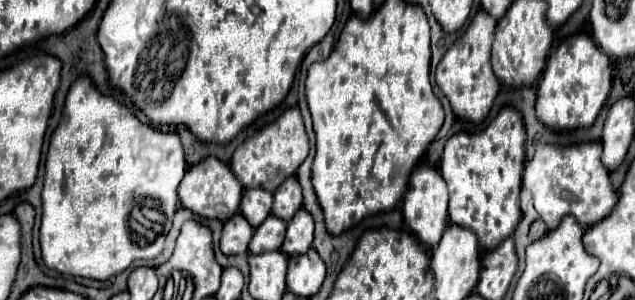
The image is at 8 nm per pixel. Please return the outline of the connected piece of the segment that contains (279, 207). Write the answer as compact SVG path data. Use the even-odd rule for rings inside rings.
M292 175L276 189L272 213L282 221L290 221L300 207L302 207L302 187L298 179Z

